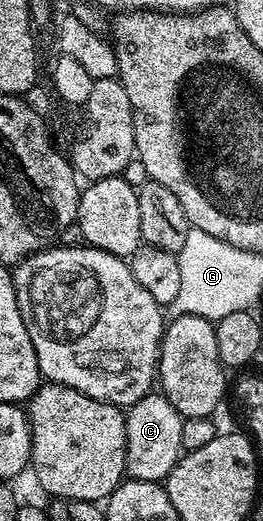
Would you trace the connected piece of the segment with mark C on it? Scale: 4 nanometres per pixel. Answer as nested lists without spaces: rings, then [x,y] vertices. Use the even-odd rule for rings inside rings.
[[[151,390],[126,411],[126,468],[134,479],[166,481],[173,466],[184,455],[181,426],[185,417],[178,412],[162,391]]]

